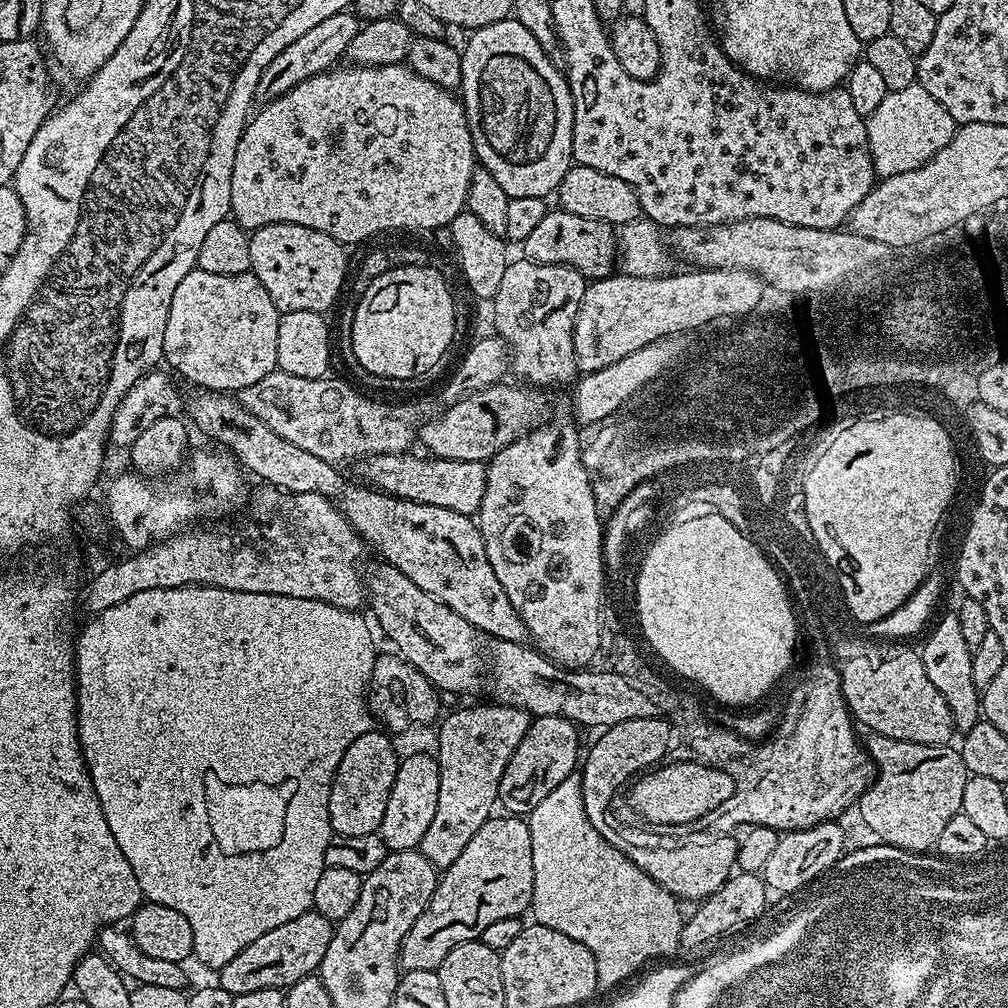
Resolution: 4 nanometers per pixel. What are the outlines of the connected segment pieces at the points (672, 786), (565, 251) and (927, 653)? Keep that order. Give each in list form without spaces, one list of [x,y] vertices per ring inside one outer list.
[[[671,762],[644,772],[635,783],[636,804],[640,804],[640,812],[652,816],[652,820],[692,820],[692,816],[700,816],[700,812],[708,812],[708,808],[719,813],[736,789],[730,774],[722,770],[708,772],[708,767],[676,768]]]
[[[549,210],[546,218],[522,242],[523,255],[536,264],[565,264],[578,270],[585,281],[601,280],[613,275],[618,268],[618,236],[613,225],[594,218],[578,218],[563,210]]]
[[[948,614],[940,621],[935,621],[936,629],[927,633],[928,641],[920,652],[922,662],[926,666],[926,674],[930,682],[934,682],[938,694],[946,698],[946,706],[950,706],[952,727],[957,733],[963,734],[979,724],[982,719],[982,692],[974,686],[974,678],[970,671],[972,649],[966,646],[966,638],[962,635],[961,624],[955,614]]]

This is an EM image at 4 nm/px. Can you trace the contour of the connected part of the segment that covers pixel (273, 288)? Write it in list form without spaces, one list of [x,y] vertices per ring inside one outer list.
[[[271,224],[255,229],[249,235],[252,275],[266,286],[270,302],[281,312],[310,310],[327,313],[332,303],[341,299],[348,276],[349,253],[345,245],[338,243],[322,230],[310,230],[310,226]]]

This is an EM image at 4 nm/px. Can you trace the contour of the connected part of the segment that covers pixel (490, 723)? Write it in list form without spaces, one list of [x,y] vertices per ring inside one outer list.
[[[495,702],[484,703],[488,704],[482,705],[481,708],[460,708],[457,712],[450,713],[441,722],[440,733],[436,736],[437,748],[434,749],[434,755],[440,763],[438,807],[434,810],[434,819],[430,821],[426,834],[422,834],[418,851],[438,870],[451,866],[458,859],[458,854],[462,854],[462,849],[469,844],[470,838],[474,838],[479,828],[494,815],[500,798],[498,786],[502,782],[506,762],[514,758],[518,742],[522,742],[526,730],[533,722],[533,717],[521,708]]]

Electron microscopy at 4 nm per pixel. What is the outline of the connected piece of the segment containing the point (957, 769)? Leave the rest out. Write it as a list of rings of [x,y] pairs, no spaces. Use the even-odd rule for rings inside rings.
[[[869,735],[866,740],[868,756],[876,766],[876,778],[867,792],[860,797],[860,820],[873,832],[875,839],[907,852],[927,853],[935,849],[938,834],[942,834],[946,822],[958,815],[962,806],[962,793],[966,791],[969,773],[959,751],[948,744],[919,744],[902,742],[898,738]]]

